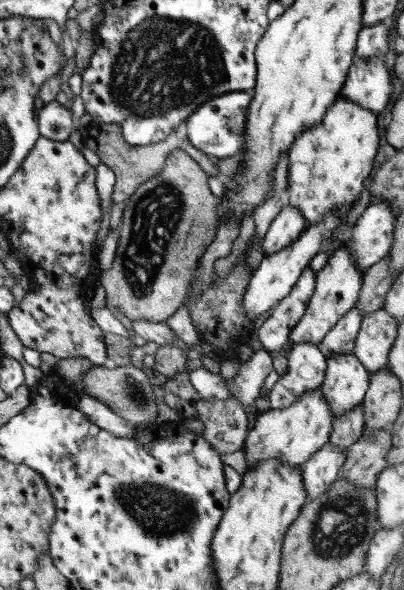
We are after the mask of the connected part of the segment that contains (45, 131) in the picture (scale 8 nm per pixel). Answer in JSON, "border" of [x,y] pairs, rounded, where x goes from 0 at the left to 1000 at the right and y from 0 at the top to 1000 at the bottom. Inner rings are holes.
{"border":[[[136,169],[106,176],[97,186],[89,186],[87,202],[94,225],[121,237],[141,241],[166,239],[166,232],[178,222],[171,185]]]}

